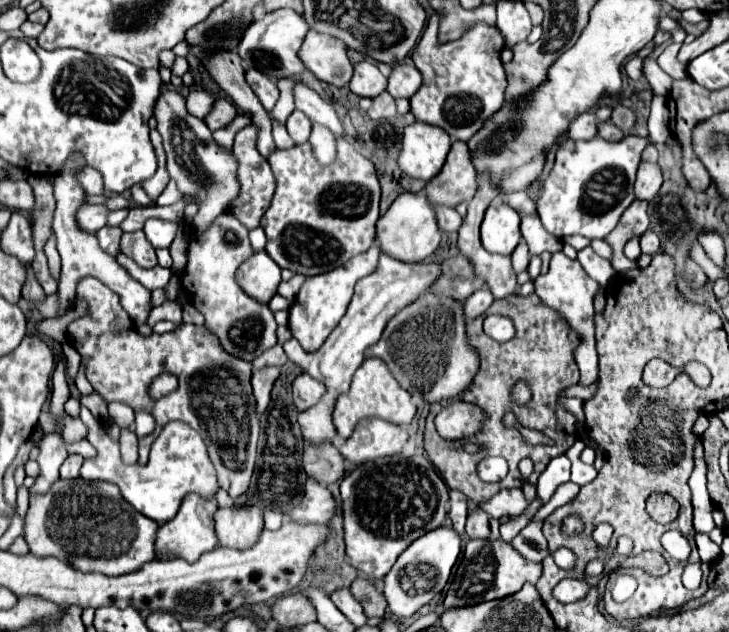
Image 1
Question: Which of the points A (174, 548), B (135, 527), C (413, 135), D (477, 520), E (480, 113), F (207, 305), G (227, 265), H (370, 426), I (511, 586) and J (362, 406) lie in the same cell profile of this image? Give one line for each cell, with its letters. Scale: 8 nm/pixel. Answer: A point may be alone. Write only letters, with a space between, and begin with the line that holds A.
A
B
C
D
E
F G
H
I
J

